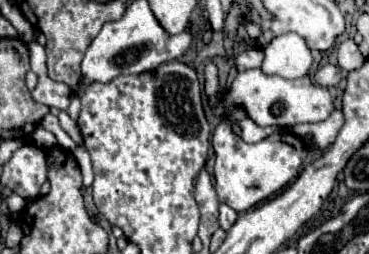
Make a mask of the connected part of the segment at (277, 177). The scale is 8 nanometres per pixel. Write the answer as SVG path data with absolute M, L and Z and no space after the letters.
M219 123L213 133L213 149L215 149L215 189L219 201L243 213L253 205L265 201L285 185L289 185L309 153L307 145L301 137L293 133L273 133L259 143L245 143L239 135L231 131L227 123Z

